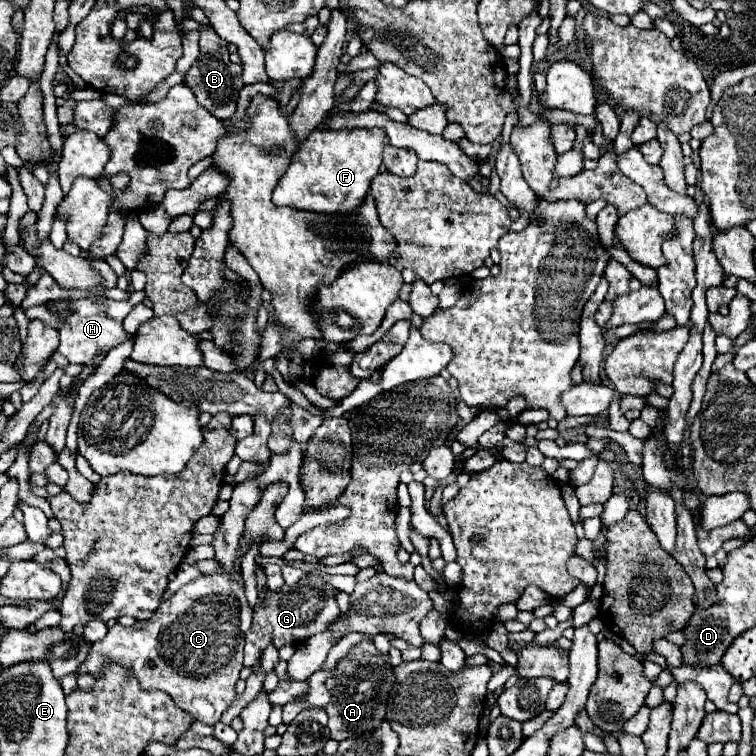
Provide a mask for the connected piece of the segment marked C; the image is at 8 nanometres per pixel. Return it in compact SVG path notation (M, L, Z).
M221 568L219 574L203 574L201 578L181 586L167 602L161 602L149 620L135 622L129 628L113 624L107 636L91 646L75 676L91 674L99 678L105 666L119 664L127 672L127 678L135 678L143 690L163 690L173 698L175 706L193 716L193 720L214 725L221 720L221 714L237 700L235 682L239 680L239 672L243 668L243 646L245 634L251 628L251 616L253 610L245 598L241 568L235 568L233 572L225 572Z

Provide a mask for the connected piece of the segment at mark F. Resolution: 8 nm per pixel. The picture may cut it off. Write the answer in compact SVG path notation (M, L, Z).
M313 130L293 156L291 166L273 192L275 206L291 206L317 214L349 214L357 210L367 194L371 180L379 174L385 132L373 130Z

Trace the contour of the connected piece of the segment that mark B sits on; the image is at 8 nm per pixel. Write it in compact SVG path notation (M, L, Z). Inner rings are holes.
M201 24L199 34L201 34L201 40L199 40L201 54L195 60L195 64L189 68L189 72L183 76L183 84L195 92L197 102L203 108L213 112L213 116L217 116L219 120L227 120L235 114L239 90L243 88L243 80L241 80L243 68L229 60L227 42L221 40L221 36L217 36L217 32L213 30L211 24Z

